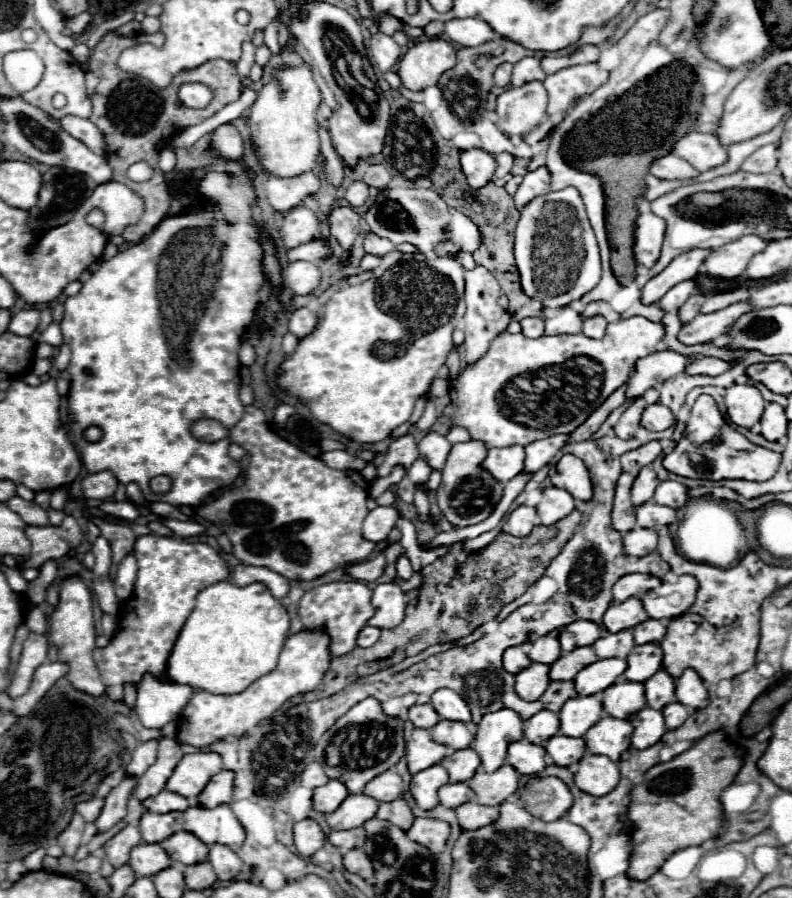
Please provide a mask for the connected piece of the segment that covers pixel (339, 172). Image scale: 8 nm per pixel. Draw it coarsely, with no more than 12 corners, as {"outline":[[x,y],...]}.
{"outline":[[320,128],[322,156],[326,160],[324,180],[340,186],[344,180],[340,156],[330,134]]}

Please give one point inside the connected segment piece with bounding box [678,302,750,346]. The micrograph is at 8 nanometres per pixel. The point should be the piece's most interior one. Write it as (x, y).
(705, 327)

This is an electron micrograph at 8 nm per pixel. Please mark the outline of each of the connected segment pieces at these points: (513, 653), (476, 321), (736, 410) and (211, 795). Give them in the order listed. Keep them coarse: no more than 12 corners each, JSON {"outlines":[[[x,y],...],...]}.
{"outlines":[[[524,646],[508,648],[504,670],[518,674],[532,664]],[[490,270],[464,272],[464,362],[512,320]],[[754,384],[726,388],[726,414],[732,424],[760,422],[764,400]],[[220,770],[196,804],[216,808],[232,802],[234,772]]]}

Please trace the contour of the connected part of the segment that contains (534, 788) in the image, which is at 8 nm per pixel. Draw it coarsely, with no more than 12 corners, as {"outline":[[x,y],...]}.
{"outline":[[536,776],[520,792],[532,816],[552,822],[574,798],[562,780]]}

